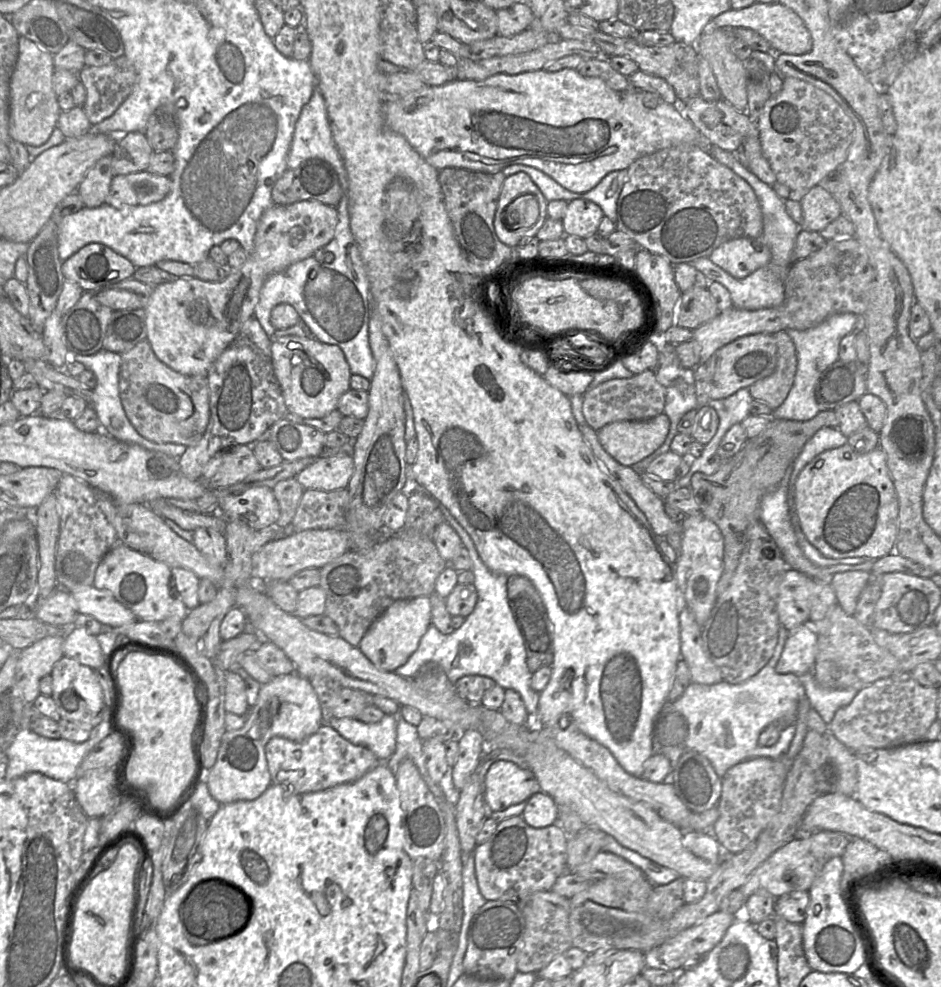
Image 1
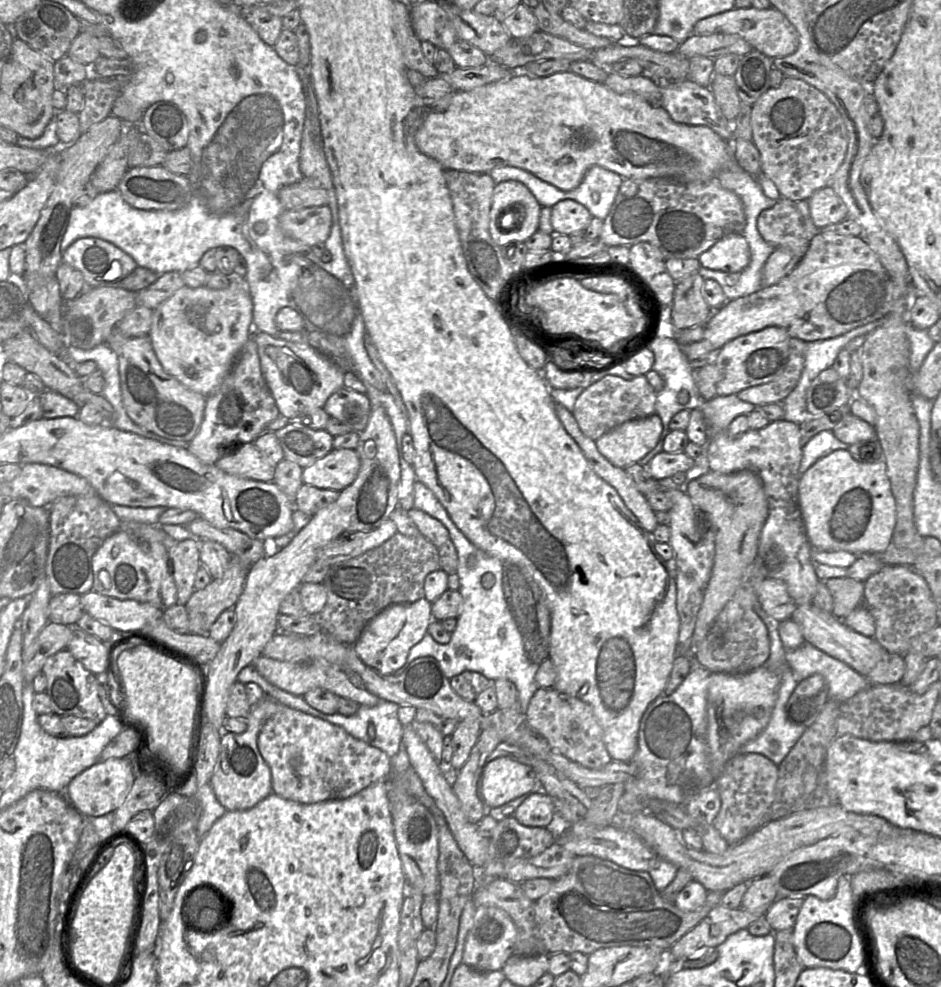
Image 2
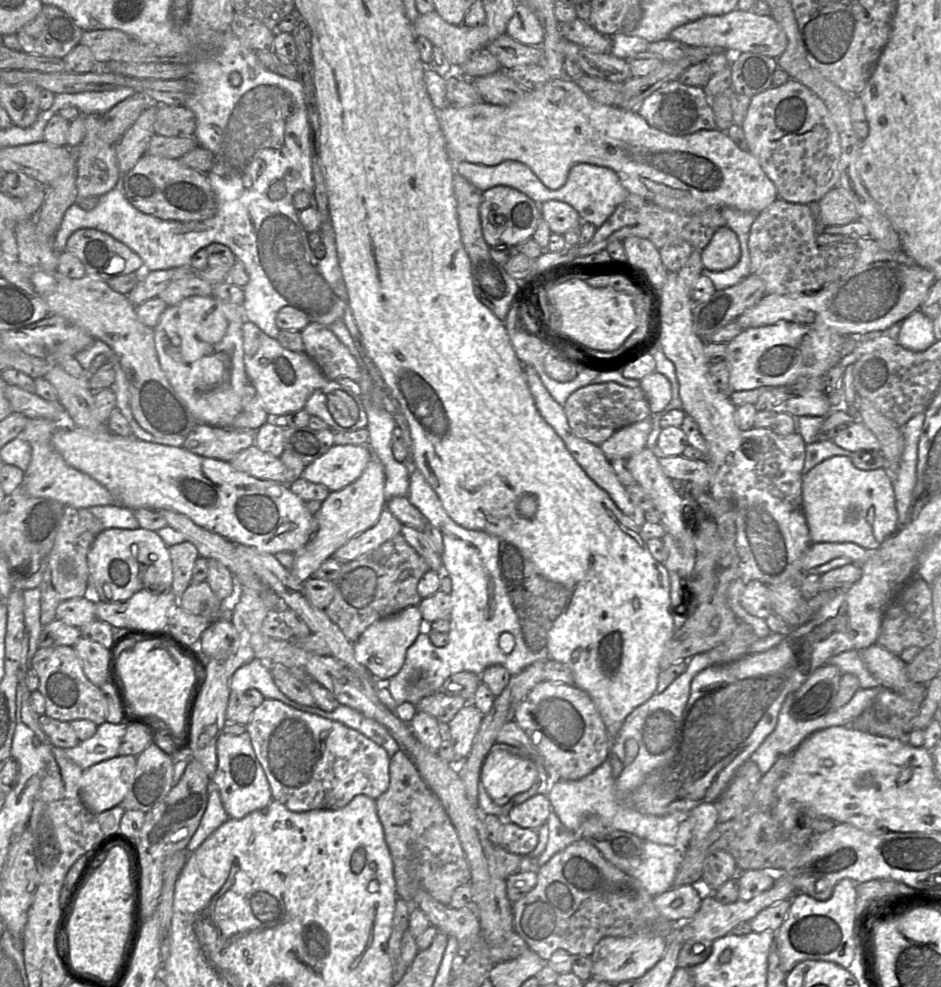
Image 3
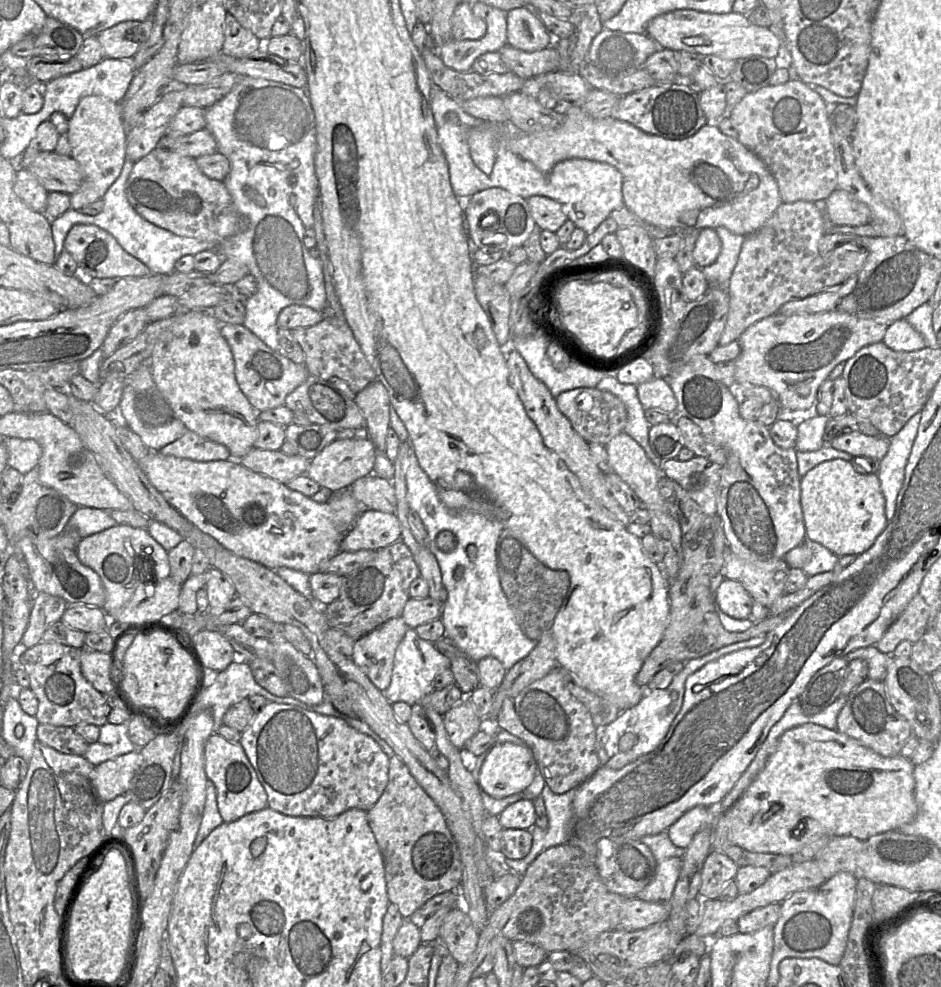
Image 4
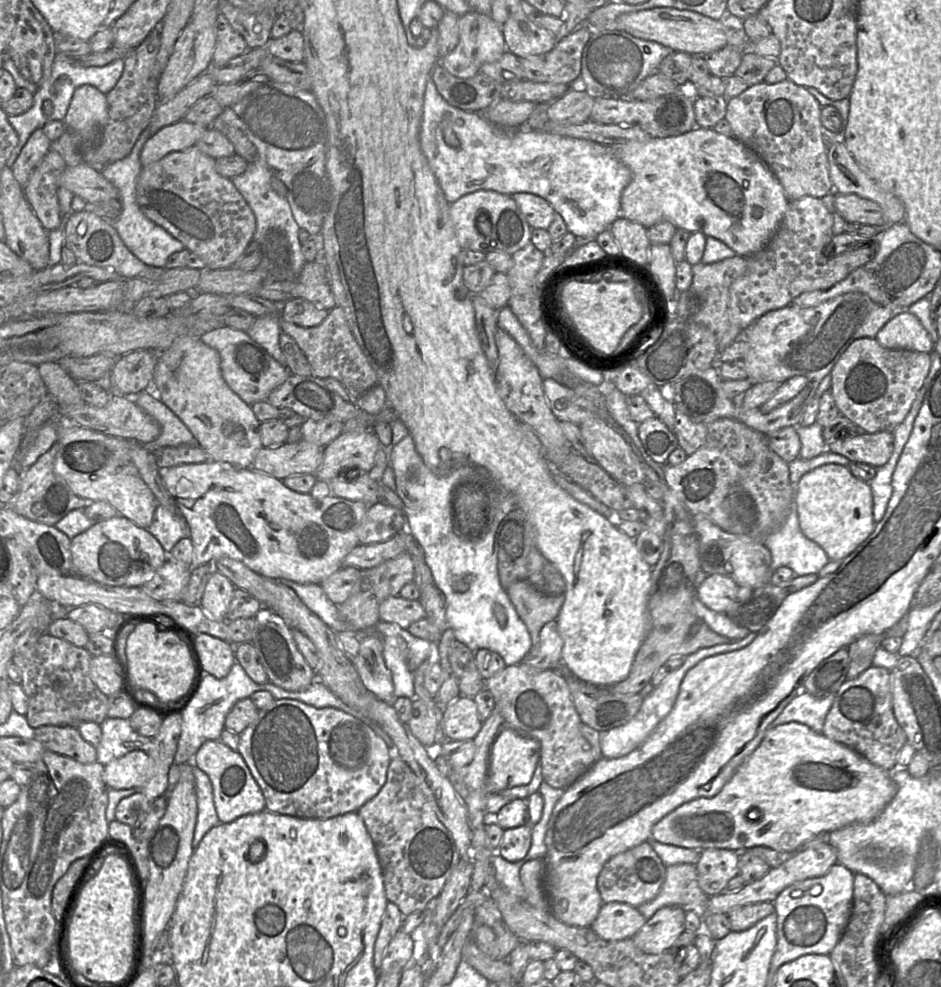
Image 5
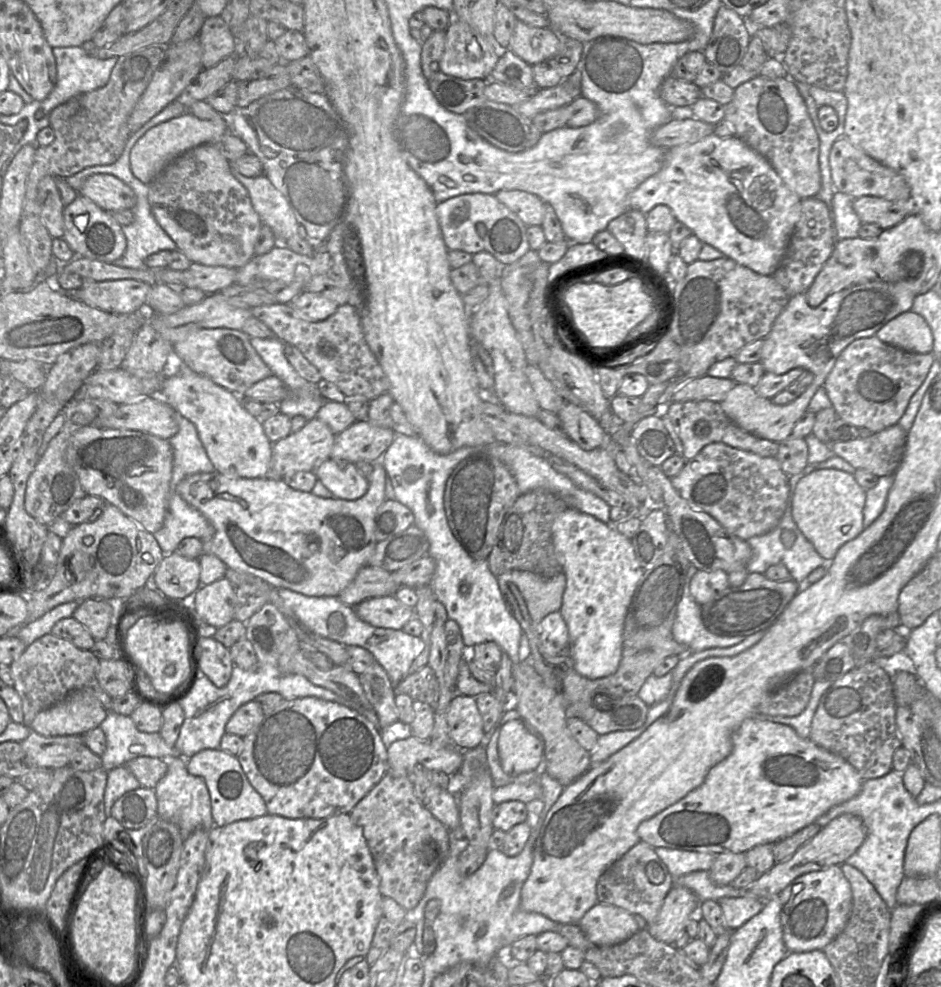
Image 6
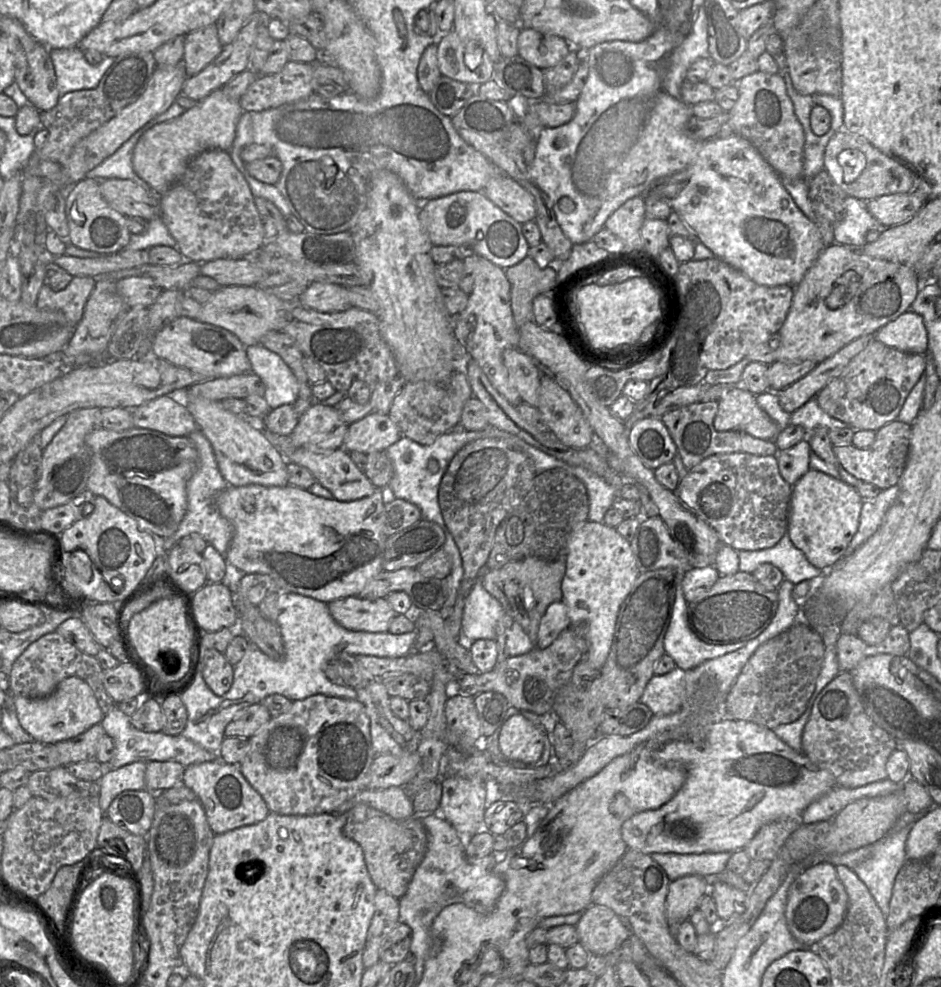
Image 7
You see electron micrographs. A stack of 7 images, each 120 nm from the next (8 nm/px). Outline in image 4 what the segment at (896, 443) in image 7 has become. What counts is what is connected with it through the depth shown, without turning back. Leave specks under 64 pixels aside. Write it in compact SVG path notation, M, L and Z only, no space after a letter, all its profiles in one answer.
M851 431L836 437L830 445L853 457L871 457L881 461L888 452L889 438L884 436L867 436L859 431Z

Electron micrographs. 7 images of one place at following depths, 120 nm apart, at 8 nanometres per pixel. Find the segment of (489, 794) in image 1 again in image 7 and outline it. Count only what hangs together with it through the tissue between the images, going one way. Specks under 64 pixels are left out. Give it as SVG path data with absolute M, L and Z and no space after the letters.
M516 714L502 723L499 746L508 761L534 763L541 758L544 739L539 728L522 714Z

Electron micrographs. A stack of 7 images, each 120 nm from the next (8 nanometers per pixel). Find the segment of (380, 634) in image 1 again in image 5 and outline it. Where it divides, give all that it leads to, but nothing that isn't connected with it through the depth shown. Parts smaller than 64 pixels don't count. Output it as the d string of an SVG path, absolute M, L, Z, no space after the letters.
M378 634L357 635L360 637L360 648L354 660L354 666L364 686L376 698L391 702L394 698L394 688L390 670L383 657L383 640Z

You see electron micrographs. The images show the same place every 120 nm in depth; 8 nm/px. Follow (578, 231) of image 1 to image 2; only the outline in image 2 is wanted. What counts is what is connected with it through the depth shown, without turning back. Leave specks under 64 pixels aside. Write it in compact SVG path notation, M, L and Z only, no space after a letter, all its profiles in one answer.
M565 199L551 207L551 224L555 234L571 235L584 231L593 216L581 203Z

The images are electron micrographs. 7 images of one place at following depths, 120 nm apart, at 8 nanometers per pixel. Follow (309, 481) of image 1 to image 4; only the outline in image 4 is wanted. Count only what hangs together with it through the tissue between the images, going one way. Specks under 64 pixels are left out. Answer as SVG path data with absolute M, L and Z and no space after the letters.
M336 439L310 461L306 475L332 492L350 487L356 480L373 473L377 451L371 439Z

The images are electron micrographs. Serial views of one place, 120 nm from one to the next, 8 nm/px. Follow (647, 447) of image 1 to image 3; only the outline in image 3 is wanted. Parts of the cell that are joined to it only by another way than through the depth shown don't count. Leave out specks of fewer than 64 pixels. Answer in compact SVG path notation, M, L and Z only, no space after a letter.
M649 418L625 426L612 434L600 445L600 449L607 459L628 459L646 446L651 432Z

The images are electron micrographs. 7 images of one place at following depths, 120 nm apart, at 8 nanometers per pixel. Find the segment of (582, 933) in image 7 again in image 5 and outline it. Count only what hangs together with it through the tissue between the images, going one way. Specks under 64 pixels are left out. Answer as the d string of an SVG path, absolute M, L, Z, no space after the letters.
M603 903L591 925L602 939L619 941L632 938L646 923L638 909L627 903Z

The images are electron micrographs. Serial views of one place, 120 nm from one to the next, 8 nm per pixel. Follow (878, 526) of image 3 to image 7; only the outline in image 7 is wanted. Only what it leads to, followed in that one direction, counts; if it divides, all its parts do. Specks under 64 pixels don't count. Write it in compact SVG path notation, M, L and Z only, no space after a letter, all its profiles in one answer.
M809 469L793 486L786 533L815 567L827 571L843 556L858 530L863 498L842 480Z

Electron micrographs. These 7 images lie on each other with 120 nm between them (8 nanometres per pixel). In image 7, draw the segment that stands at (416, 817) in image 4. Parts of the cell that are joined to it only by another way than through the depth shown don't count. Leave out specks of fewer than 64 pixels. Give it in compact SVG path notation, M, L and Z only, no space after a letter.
M358 803L347 812L343 833L361 846L368 873L377 889L400 899L427 851L428 835L421 820L415 817L397 820L367 804Z

